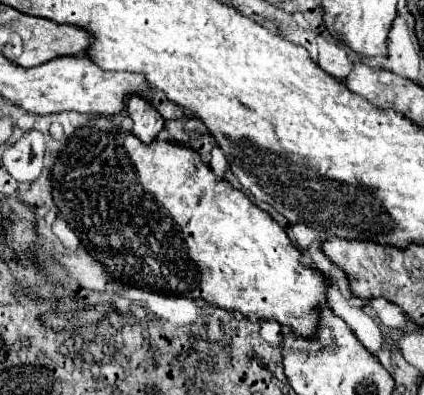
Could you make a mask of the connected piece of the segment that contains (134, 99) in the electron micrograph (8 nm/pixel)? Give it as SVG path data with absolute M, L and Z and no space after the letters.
M130 96L126 110L134 122L132 134L138 136L144 144L154 142L158 132L164 128L164 118L152 108L152 104L142 96Z

